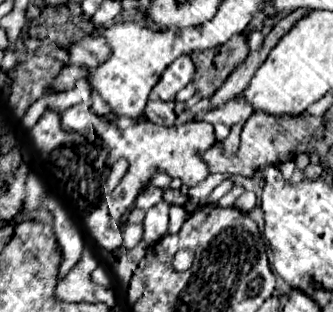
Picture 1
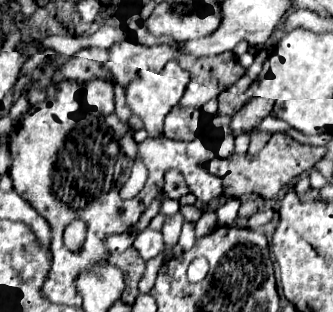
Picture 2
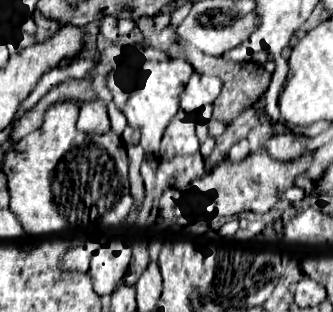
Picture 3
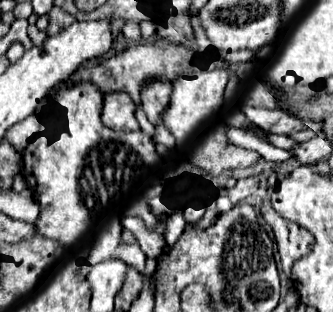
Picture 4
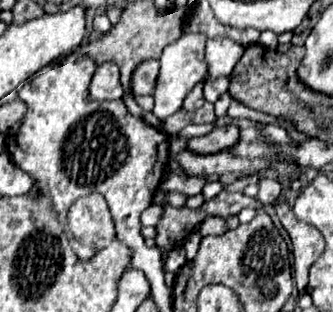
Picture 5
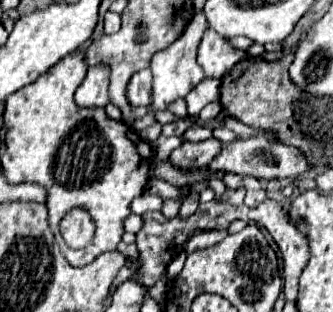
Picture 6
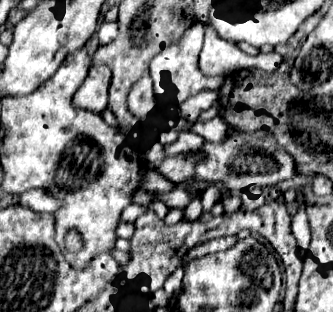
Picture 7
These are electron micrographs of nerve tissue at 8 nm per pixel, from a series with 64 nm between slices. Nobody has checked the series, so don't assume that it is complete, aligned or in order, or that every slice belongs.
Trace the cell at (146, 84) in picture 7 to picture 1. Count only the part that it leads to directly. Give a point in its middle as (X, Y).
(91, 52)

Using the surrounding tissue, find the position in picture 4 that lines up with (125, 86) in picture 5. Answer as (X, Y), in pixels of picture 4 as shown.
(140, 116)

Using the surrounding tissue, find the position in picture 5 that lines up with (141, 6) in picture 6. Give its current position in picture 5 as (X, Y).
(129, 13)

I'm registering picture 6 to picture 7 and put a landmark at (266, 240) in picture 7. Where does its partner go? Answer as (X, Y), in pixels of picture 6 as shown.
(267, 236)

